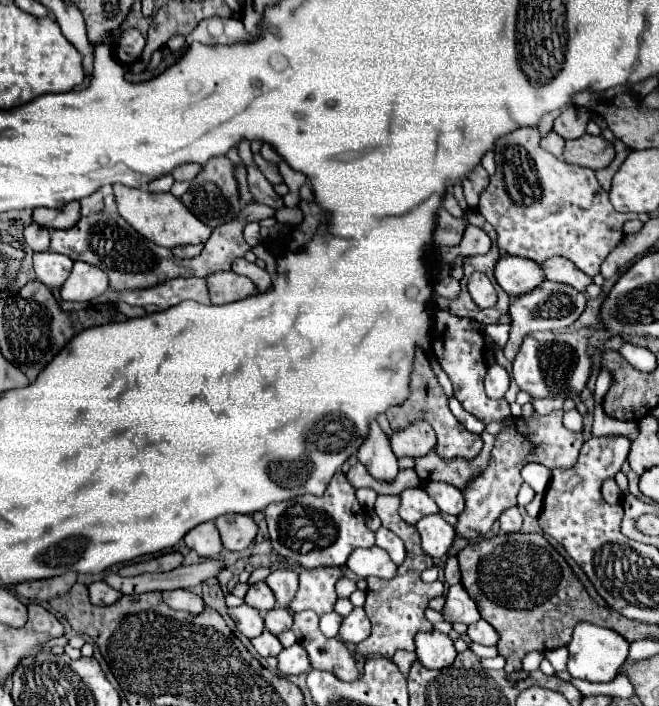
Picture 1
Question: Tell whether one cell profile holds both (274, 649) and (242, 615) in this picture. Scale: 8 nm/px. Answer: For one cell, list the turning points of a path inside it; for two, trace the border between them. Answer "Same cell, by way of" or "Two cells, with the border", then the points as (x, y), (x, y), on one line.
Two cells, with the border (251, 639), (256, 638), (256, 636), (260, 636), (260, 634), (262, 634), (262, 632), (264, 632), (265, 629)

